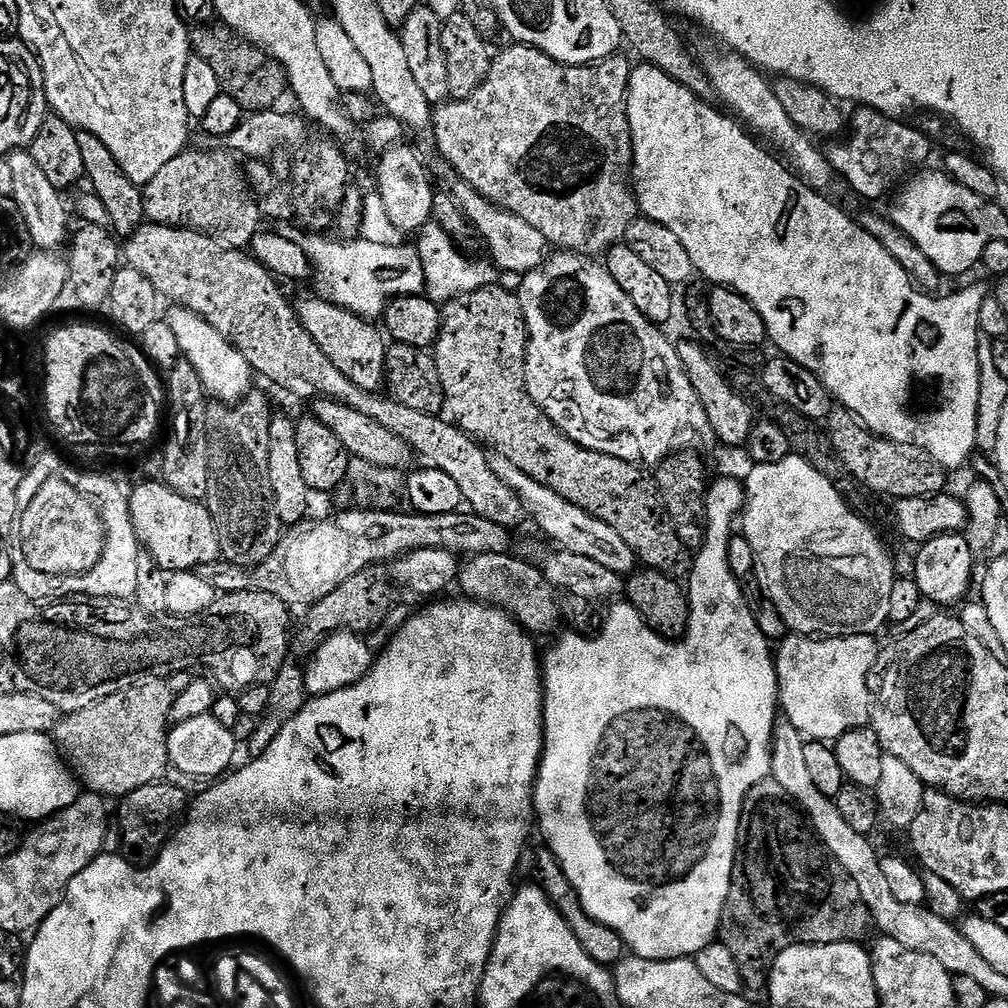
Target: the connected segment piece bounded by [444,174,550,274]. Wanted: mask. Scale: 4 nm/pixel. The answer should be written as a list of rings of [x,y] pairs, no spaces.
[[[448,174],[444,184],[448,187],[445,188],[447,195],[455,198],[462,214],[472,223],[472,229],[482,241],[483,247],[484,244],[488,247],[489,254],[487,253],[487,255],[490,257],[491,263],[495,264],[501,273],[533,272],[548,259],[550,255],[548,240],[542,238],[542,234],[538,234],[538,230],[534,230],[534,226],[530,226],[530,222],[518,218],[518,214],[510,214],[505,208],[499,208],[497,204],[490,202],[482,194],[478,194],[478,190],[474,190],[474,186],[470,186],[455,174]]]

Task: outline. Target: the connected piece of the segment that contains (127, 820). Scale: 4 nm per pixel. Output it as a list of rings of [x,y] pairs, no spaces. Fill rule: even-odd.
[[[161,782],[142,786],[119,801],[120,840],[124,843],[123,855],[137,866],[147,866],[160,855],[174,829],[181,823],[190,804],[190,796],[174,782]]]

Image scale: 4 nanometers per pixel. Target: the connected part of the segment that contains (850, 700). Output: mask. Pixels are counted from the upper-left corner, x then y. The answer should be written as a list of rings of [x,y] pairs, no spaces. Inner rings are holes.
[[[789,634],[784,637],[783,640],[779,641],[778,647],[775,649],[774,652],[774,659],[776,662],[776,677],[778,678],[778,686],[780,687],[780,708],[782,709],[782,714],[785,719],[788,719],[795,726],[798,731],[802,733],[802,735],[807,738],[809,741],[812,742],[835,742],[842,734],[846,734],[850,730],[854,730],[855,728],[862,728],[865,727],[869,723],[870,717],[872,715],[872,701],[874,699],[874,692],[873,689],[870,687],[870,680],[868,684],[868,675],[873,675],[874,669],[877,667],[878,664],[878,657],[882,651],[881,645],[876,645],[878,642],[876,636],[830,636],[827,638],[813,638],[810,636],[802,636],[799,634]]]

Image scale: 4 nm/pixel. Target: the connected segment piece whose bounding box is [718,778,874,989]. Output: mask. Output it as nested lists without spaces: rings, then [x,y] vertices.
[[[771,778],[763,780],[761,784],[751,788],[748,792],[748,797],[744,799],[742,814],[738,821],[736,865],[732,871],[732,885],[728,891],[726,906],[720,916],[720,931],[718,933],[723,943],[734,954],[734,962],[738,962],[738,970],[742,970],[742,978],[744,979],[745,985],[749,989],[763,989],[768,983],[768,973],[772,971],[772,964],[778,958],[778,954],[782,954],[782,950],[786,950],[790,946],[794,946],[795,944],[841,944],[842,942],[855,944],[863,941],[865,939],[863,936],[868,931],[872,932],[873,928],[871,912],[867,909],[866,902],[862,900],[854,880],[843,866],[828,854],[824,845],[810,827],[804,812],[801,811],[791,796],[786,794],[786,790],[782,790],[779,782]]]

